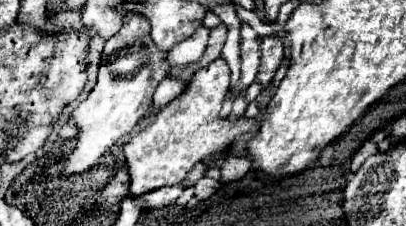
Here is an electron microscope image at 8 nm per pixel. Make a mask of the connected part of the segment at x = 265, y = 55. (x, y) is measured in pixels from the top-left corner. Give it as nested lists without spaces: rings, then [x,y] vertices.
[[[264,37],[260,51],[262,51],[262,63],[260,63],[256,79],[264,87],[268,81],[272,81],[276,69],[280,67],[280,63],[284,59],[284,43],[278,37]]]

